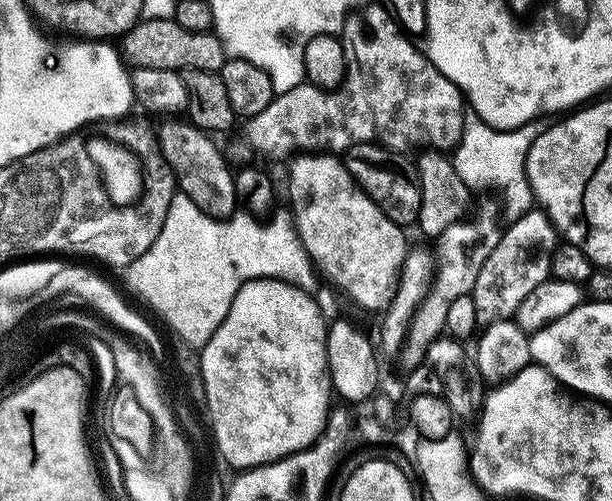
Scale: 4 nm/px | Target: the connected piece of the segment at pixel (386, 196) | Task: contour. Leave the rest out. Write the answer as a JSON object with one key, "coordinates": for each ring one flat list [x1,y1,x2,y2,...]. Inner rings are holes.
{"coordinates":[[360,143,346,150,344,160,346,170,352,179,362,188,364,195,388,215,396,224,403,227,413,226,420,215,421,187,418,182,418,170,410,163,411,158,383,145]]}

